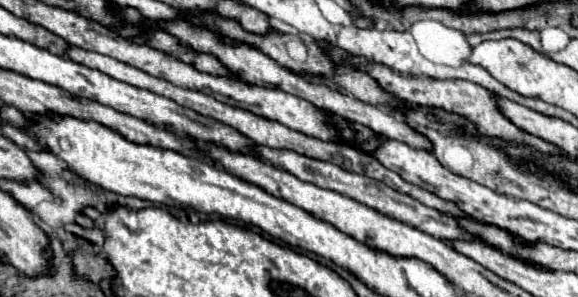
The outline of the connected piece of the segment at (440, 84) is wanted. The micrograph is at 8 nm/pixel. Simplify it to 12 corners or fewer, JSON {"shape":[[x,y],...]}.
{"shape":[[366,57],[354,61],[406,103],[468,117],[482,135],[558,147],[502,117],[494,93],[462,79],[402,75]]}

